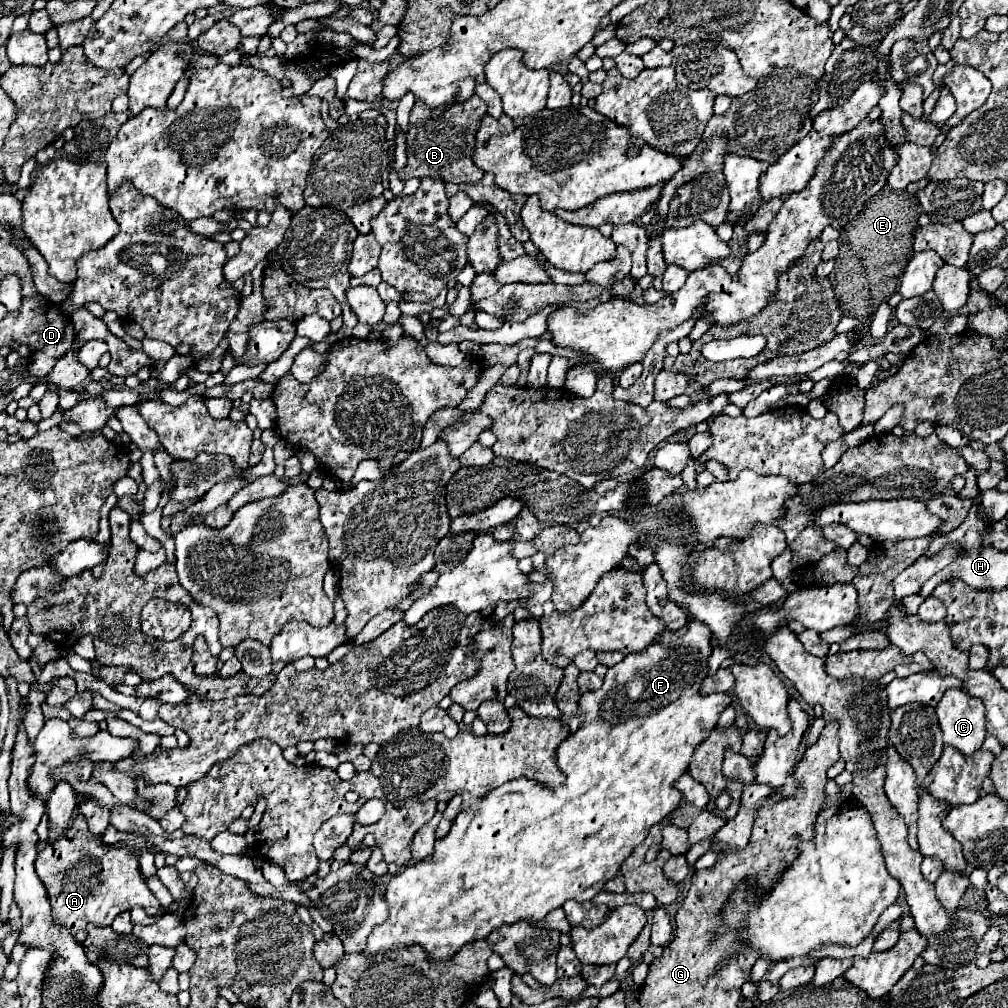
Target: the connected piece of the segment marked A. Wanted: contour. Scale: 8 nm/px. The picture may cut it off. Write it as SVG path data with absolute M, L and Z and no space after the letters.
M76 816L66 834L38 854L36 872L50 896L52 918L68 928L78 942L84 942L86 924L90 922L110 926L120 912L134 906L142 906L148 916L154 916L160 908L160 902L144 884L138 856L130 848L102 844L102 838L88 830L84 816Z

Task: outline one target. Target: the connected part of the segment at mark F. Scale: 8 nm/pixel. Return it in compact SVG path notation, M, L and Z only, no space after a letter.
M692 620L688 622L684 628L676 630L676 632L664 632L664 638L660 644L652 644L652 648L644 650L644 652L636 652L636 654L626 654L624 660L612 668L608 668L608 674L604 676L604 684L598 692L586 692L582 694L580 702L578 702L578 708L584 710L582 714L582 726L570 734L556 751L557 765L566 780L558 786L558 788L542 788L542 784L538 782L530 782L526 778L516 778L512 782L506 782L502 784L500 788L494 788L492 792L488 792L484 796L484 800L480 804L474 804L472 808L464 810L458 814L458 818L452 822L452 828L450 832L436 840L436 846L434 846L434 852L430 858L424 858L420 860L418 864L412 864L408 868L404 868L400 874L396 874L390 882L388 882L388 888L386 888L386 902L388 902L388 908L390 908L390 914L386 918L384 924L378 924L368 940L366 940L366 950L362 952L364 956L374 956L378 952L384 952L384 950L392 950L392 948L400 948L400 946L422 946L428 960L432 962L448 962L452 960L452 956L468 942L474 942L474 940L484 940L488 938L488 934L502 926L502 924L512 924L512 922L518 922L518 920L542 920L548 912L552 912L554 908L560 908L564 902L568 900L576 900L576 902L588 902L592 900L602 888L604 884L618 872L620 864L624 862L626 856L630 856L630 852L644 840L644 836L648 834L650 826L662 822L666 818L668 812L672 812L678 804L680 804L680 798L682 794L674 788L674 782L688 770L688 764L690 764L690 758L692 758L692 752L694 748L708 738L708 734L712 732L712 728L718 724L718 716L720 712L730 706L732 698L728 694L708 694L708 696L700 696L698 694L698 686L700 682L706 678L706 660L710 656L710 628L698 620Z

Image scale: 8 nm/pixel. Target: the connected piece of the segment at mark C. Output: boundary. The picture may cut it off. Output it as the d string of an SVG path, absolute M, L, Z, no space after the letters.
M960 688L948 690L936 706L942 740L964 756L980 750L986 738L984 704Z

